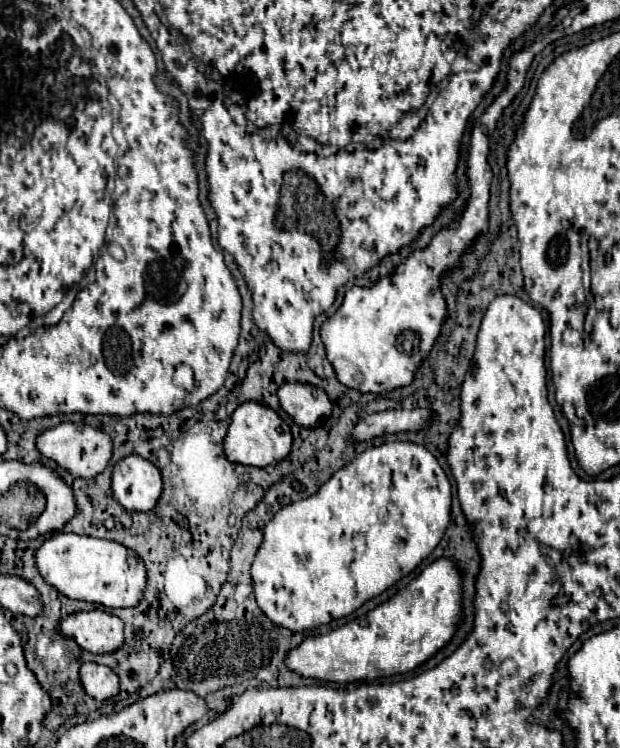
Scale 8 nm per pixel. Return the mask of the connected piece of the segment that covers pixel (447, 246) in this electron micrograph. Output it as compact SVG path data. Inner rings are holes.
M480 123L472 129L472 135L470 135L470 151L468 151L468 159L466 159L470 197L468 197L466 205L462 207L460 215L448 227L440 229L424 249L414 251L406 261L402 261L392 275L380 277L372 287L348 289L338 311L322 323L320 337L326 347L326 357L334 367L336 379L342 385L362 391L362 393L384 393L394 387L404 387L404 385L412 383L416 367L422 363L422 359L426 359L432 343L436 341L436 337L442 329L442 321L446 319L446 307L444 307L444 299L438 289L438 279L448 267L452 267L456 263L458 255L472 243L472 239L480 231L488 229L488 197L490 197L492 173L486 163L486 155L488 155L488 135L486 135L484 125ZM408 331L414 333L418 337L418 341L400 341L400 337Z

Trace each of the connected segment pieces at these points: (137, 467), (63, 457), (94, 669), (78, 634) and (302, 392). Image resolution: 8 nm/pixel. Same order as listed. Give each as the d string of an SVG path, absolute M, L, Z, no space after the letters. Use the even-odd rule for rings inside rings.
M128 455L114 465L110 489L126 511L150 511L162 493L162 477L150 461Z
M60 423L52 429L46 429L38 435L36 449L40 451L42 457L54 461L58 467L66 469L72 477L82 477L82 479L94 479L98 473L102 473L110 461L112 455L112 441L110 437L94 429L90 425L78 425L78 423Z
M82 663L80 681L82 681L84 691L98 701L104 701L104 699L116 695L120 689L116 673L110 667L98 665L98 663Z
M98 609L62 617L58 631L90 653L112 653L124 643L124 623L116 615Z
M284 383L278 389L280 407L300 427L318 427L332 411L328 395L320 387L306 383Z

